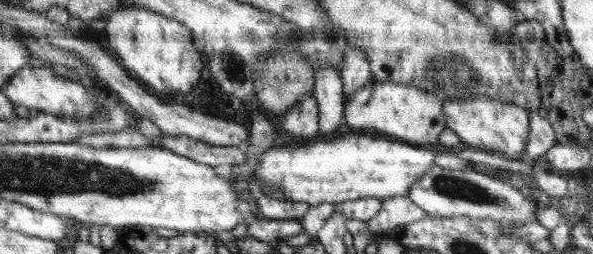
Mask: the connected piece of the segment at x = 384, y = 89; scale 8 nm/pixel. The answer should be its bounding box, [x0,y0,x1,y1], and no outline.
[344,77,446,147]

